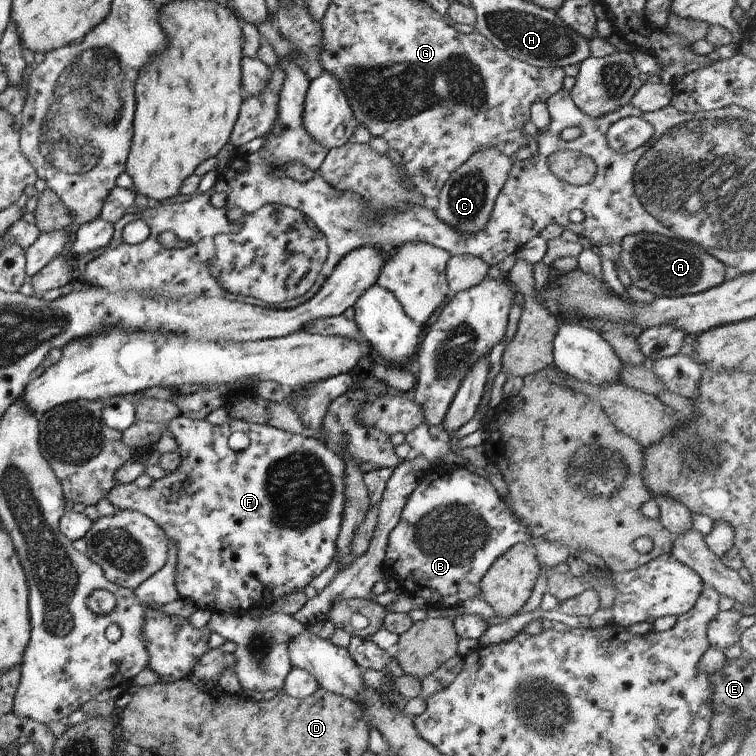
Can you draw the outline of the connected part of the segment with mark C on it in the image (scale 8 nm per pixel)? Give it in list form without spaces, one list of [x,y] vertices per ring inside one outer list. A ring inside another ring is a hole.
[[[485,147],[467,157],[443,183],[434,210],[437,218],[457,229],[463,236],[481,230],[489,218],[495,197],[499,194],[510,171],[512,162],[495,147]]]

